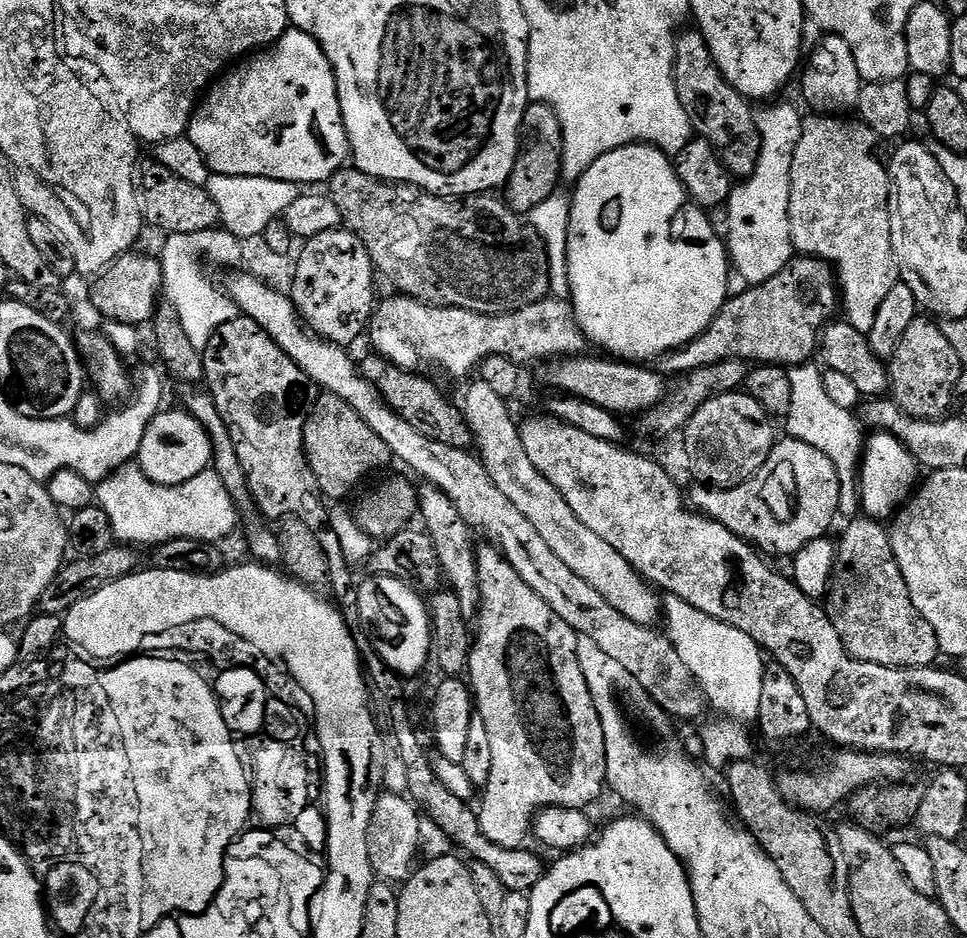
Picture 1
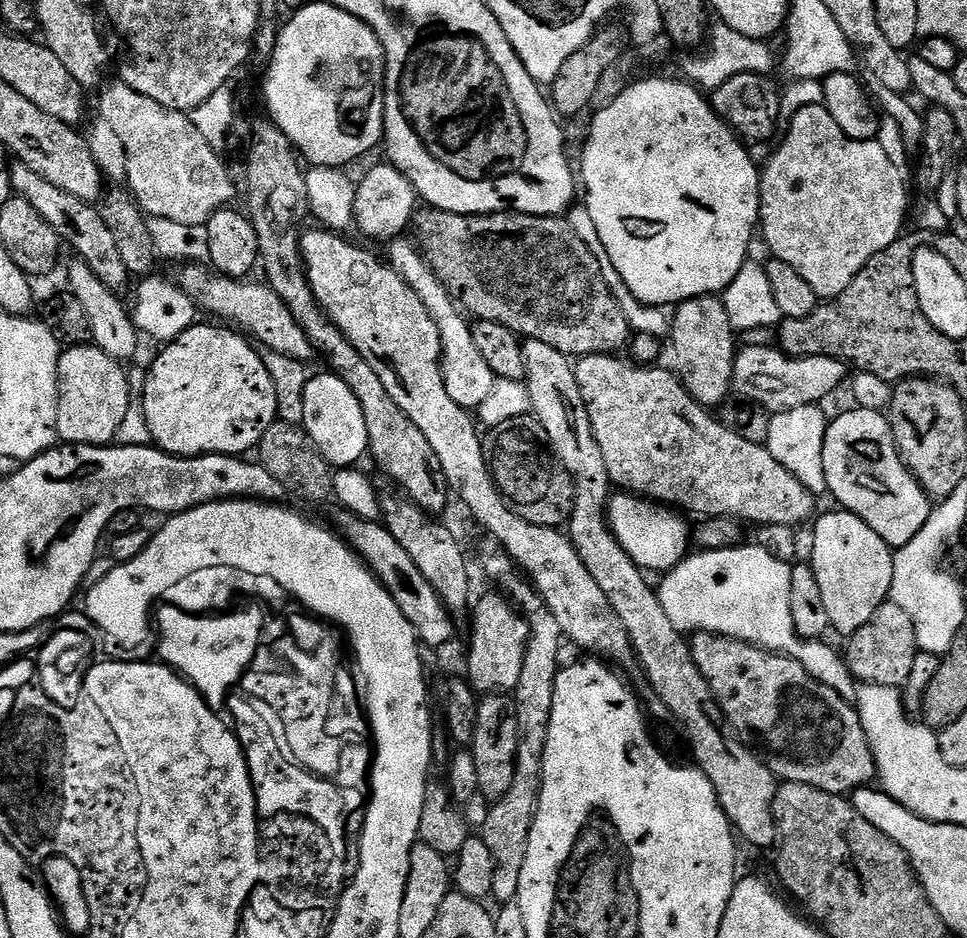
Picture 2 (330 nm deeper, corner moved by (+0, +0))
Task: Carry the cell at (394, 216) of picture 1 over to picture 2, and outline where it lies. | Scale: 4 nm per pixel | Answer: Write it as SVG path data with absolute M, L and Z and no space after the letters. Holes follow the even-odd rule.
M424 206L414 217L414 232L415 228L415 239L422 245L442 286L446 286L453 301L469 317L476 316L472 318L480 322L498 322L521 338L554 346L554 350L569 358L614 354L629 343L626 314L622 314L622 306L614 302L614 294L610 294L606 282L602 282L602 270L598 270L594 254L578 238L567 219L521 212L463 216Z

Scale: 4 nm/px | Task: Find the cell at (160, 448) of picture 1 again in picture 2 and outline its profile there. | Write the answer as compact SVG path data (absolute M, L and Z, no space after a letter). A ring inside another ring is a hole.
M197 322L192 327L186 329L177 340L171 341L160 352L160 357L153 362L152 368L147 369L146 390L144 391L144 413L146 414L146 426L150 426L152 444L160 448L163 452L168 452L172 456L239 456L243 457L248 451L255 449L259 445L261 438L270 430L270 426L277 423L278 401L275 397L274 379L270 378L270 373L263 365L263 358L259 351L251 348L253 345L239 331L228 326L215 328L212 324Z

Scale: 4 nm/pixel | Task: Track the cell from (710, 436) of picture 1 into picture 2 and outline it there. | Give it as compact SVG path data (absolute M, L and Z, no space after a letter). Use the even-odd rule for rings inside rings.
M716 294L695 296L681 300L675 305L676 313L670 316L670 337L672 336L672 356L676 359L674 371L684 384L684 389L703 408L719 409L729 399L732 389L732 370L738 351L737 337L726 314L723 299Z

